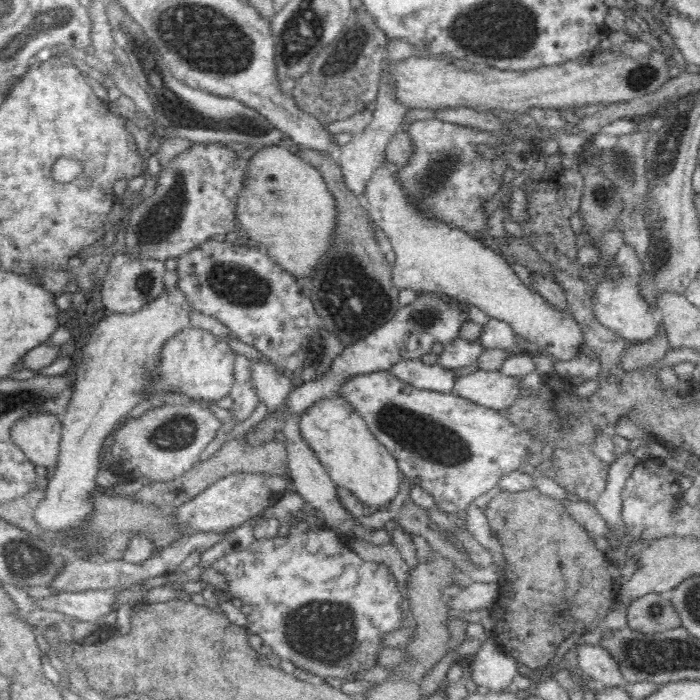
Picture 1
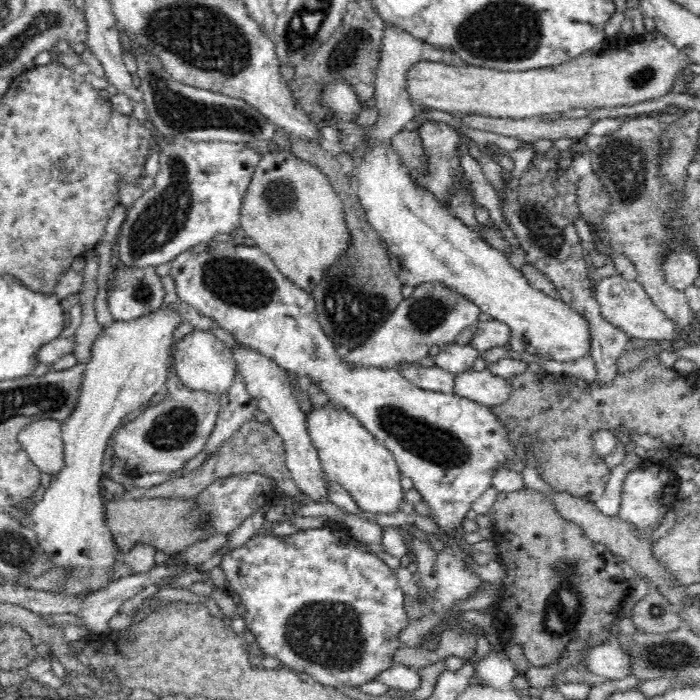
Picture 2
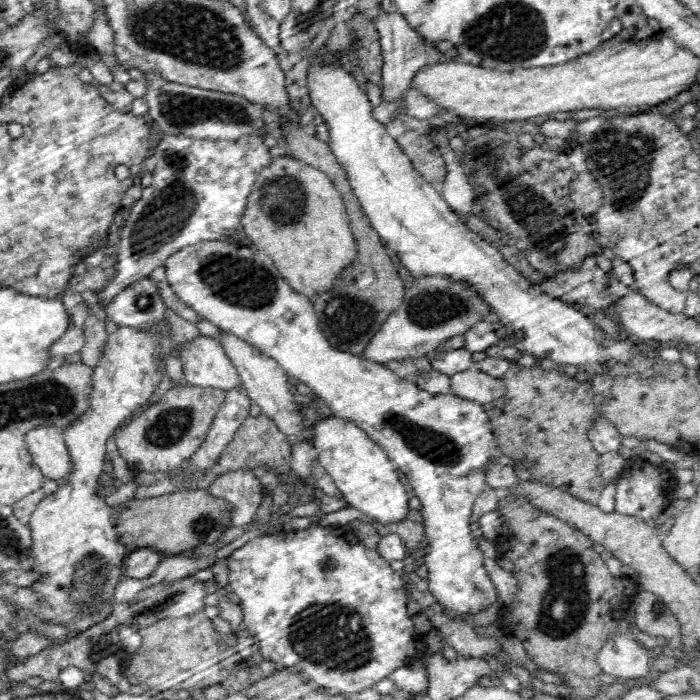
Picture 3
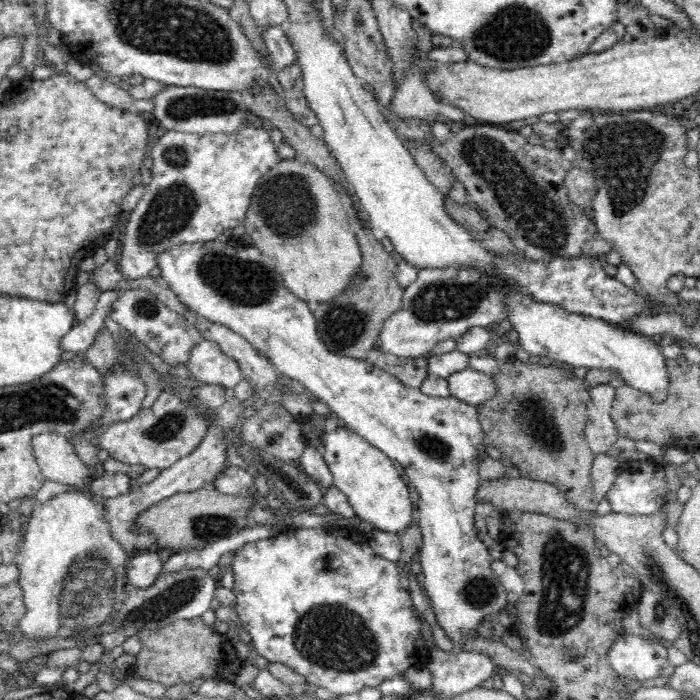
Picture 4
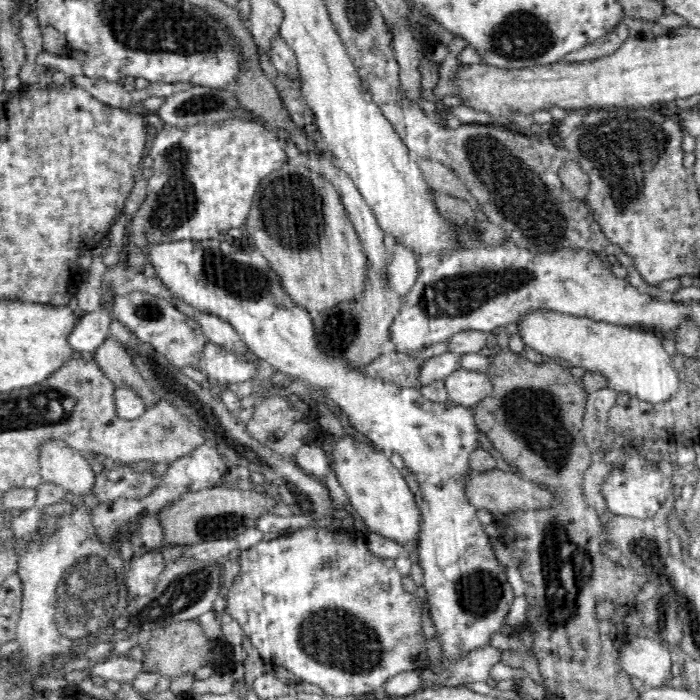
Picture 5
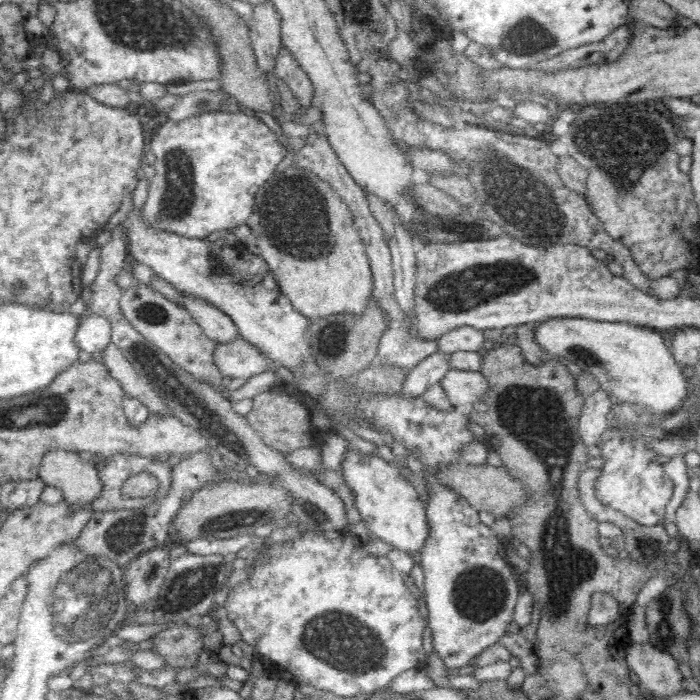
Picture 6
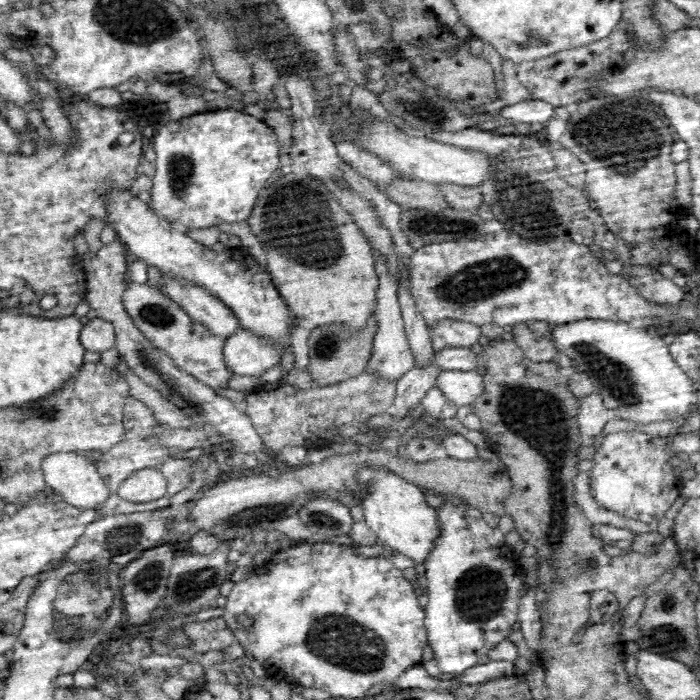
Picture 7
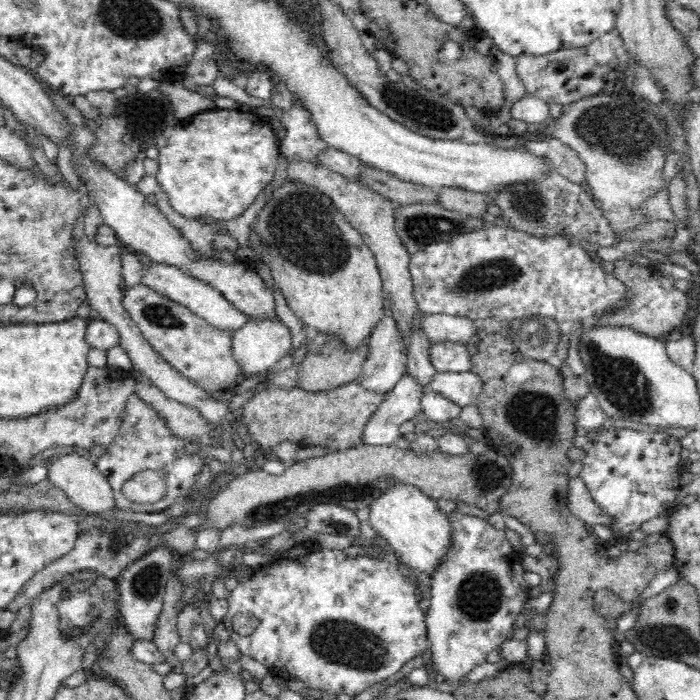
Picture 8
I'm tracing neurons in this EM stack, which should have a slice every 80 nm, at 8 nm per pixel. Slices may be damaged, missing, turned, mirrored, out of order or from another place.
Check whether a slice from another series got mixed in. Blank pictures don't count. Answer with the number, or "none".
none

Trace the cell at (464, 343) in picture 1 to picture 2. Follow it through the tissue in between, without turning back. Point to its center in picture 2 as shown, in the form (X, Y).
(457, 358)

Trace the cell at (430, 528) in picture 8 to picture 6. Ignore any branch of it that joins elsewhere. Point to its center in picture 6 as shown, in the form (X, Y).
(389, 505)

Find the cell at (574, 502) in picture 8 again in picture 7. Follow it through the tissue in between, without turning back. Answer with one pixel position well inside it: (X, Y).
(585, 500)

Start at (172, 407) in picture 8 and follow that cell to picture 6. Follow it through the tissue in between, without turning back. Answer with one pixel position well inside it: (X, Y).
(116, 363)

